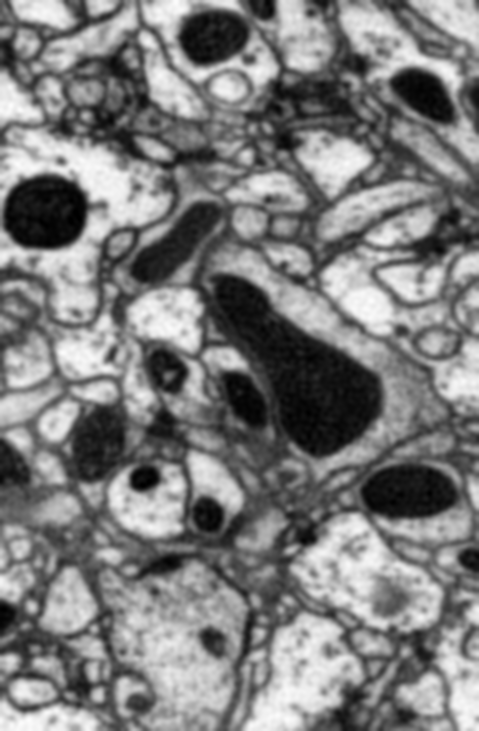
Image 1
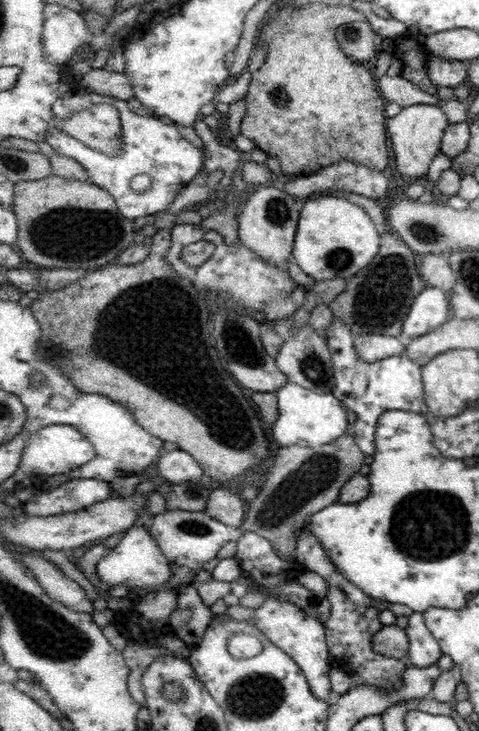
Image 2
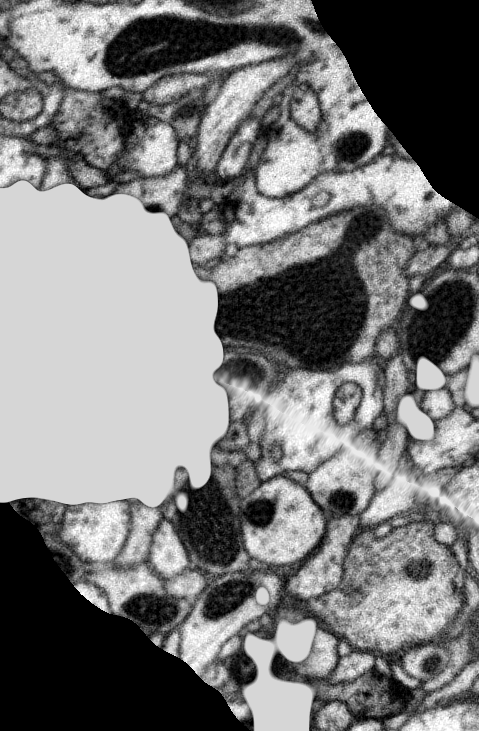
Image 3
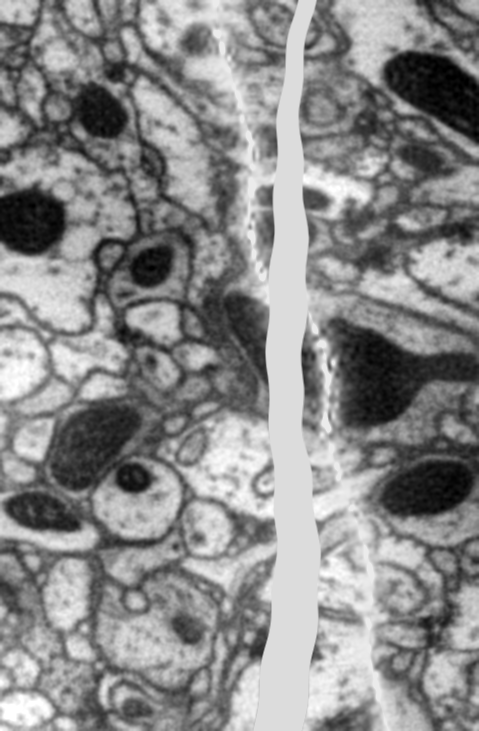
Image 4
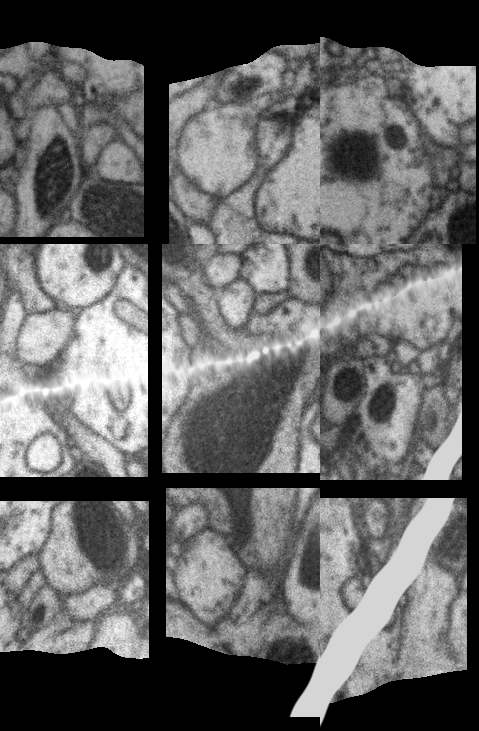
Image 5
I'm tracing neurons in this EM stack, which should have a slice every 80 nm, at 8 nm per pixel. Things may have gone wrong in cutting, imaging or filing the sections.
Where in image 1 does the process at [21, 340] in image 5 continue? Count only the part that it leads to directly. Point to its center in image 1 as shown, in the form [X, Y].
[217, 497]

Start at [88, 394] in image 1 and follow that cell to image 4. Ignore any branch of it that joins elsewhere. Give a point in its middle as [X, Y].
[99, 388]

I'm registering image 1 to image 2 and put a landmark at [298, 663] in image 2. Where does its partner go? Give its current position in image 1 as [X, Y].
[171, 70]

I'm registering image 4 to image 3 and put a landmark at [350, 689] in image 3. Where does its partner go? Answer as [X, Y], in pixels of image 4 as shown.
[59, 664]

